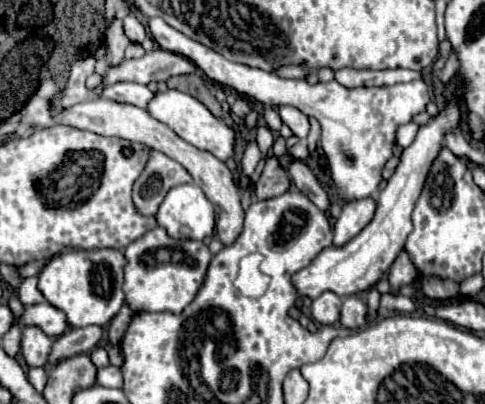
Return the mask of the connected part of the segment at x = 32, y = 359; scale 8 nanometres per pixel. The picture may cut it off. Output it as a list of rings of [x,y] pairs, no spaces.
[[[25,327],[23,329],[23,339],[21,339],[21,353],[25,357],[27,367],[43,367],[49,359],[53,341],[35,327]]]

